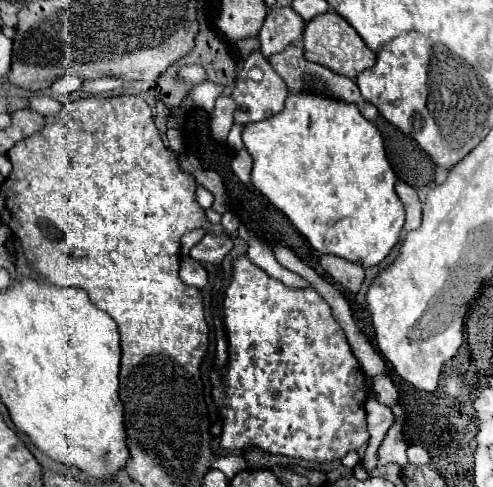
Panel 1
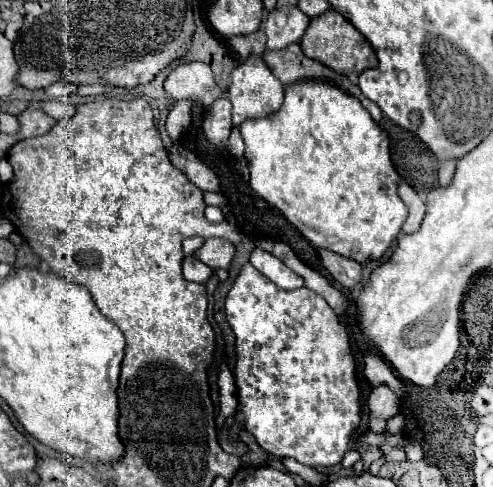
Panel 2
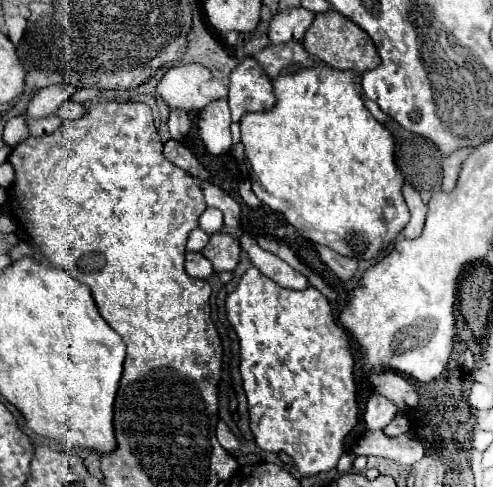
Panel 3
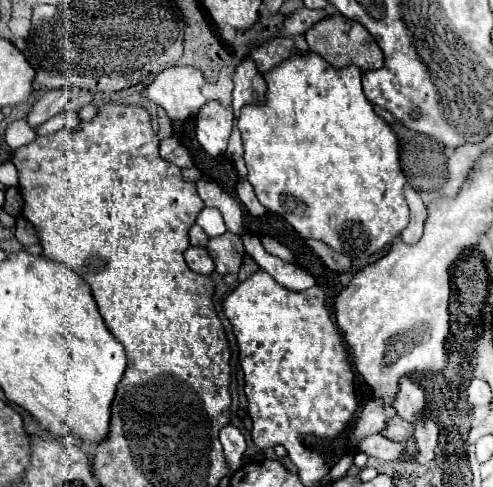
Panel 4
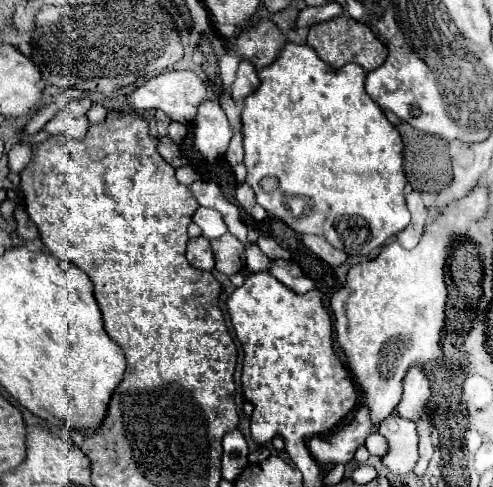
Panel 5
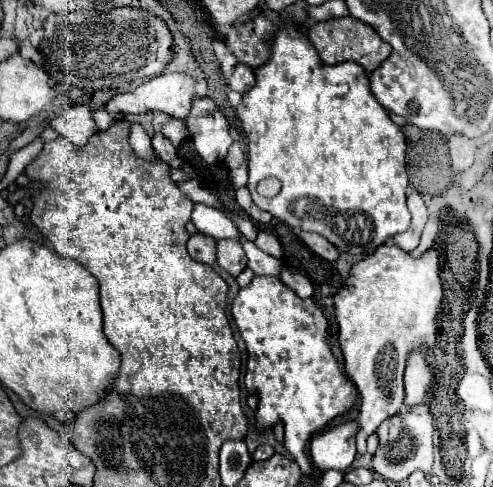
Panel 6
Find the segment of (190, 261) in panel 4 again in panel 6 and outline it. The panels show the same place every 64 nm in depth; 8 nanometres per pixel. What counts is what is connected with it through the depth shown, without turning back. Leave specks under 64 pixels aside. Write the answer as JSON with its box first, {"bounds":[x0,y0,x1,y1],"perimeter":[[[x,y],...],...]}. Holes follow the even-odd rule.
{"bounds":[188,234,216,264],"perimeter":[[[194,234],[188,240],[188,254],[192,260],[202,264],[214,264],[216,260],[216,240],[204,234]]]}

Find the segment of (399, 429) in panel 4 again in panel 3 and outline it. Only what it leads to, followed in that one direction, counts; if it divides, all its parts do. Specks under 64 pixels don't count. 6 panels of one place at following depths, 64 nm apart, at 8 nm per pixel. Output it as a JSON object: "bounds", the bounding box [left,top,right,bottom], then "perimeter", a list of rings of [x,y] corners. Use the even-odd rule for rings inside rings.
{"bounds":[384,414,410,436],"perimeter":[[[400,414],[392,418],[392,422],[388,424],[388,428],[384,428],[384,432],[388,436],[400,436],[400,434],[404,434],[408,430],[410,430],[410,422],[408,422],[408,418],[405,415]]]}

